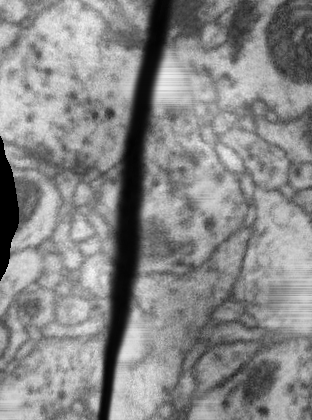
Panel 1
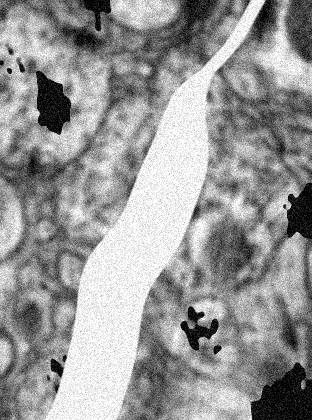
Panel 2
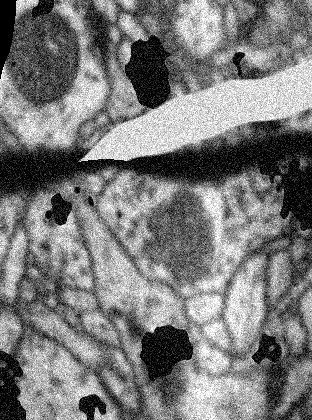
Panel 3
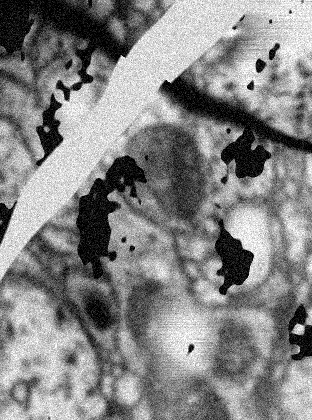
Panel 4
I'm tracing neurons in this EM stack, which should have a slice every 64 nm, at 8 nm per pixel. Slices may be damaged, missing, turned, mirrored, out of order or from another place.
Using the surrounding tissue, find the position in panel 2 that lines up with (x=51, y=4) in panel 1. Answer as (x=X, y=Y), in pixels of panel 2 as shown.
(x=5, y=12)

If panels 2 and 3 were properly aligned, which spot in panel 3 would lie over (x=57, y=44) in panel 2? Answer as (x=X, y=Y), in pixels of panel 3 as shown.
(x=291, y=122)

